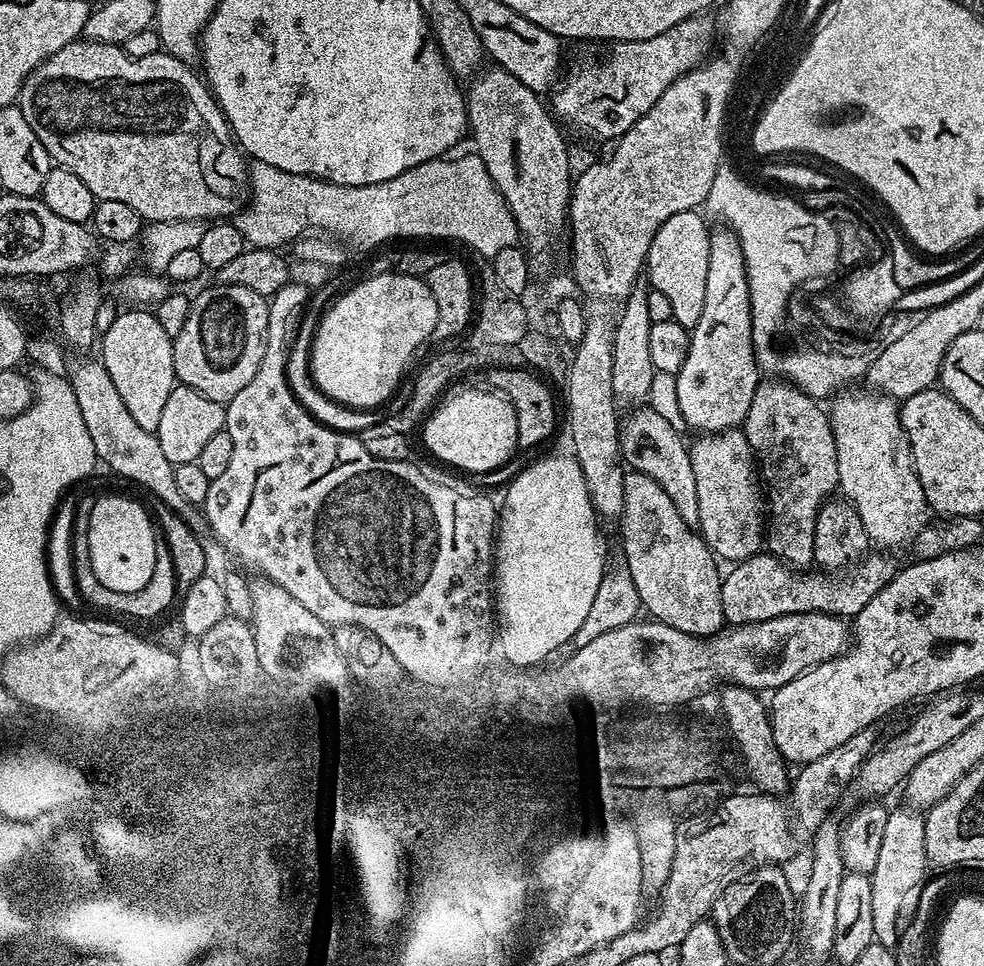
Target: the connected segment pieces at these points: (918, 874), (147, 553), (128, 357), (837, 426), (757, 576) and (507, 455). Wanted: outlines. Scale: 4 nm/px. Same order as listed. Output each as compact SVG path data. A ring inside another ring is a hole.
M909 806L892 808L886 818L886 831L882 834L882 846L878 850L878 866L870 874L872 891L872 916L874 917L874 941L877 944L895 949L900 936L900 909L902 900L915 893L925 883L926 834L924 816Z
M104 496L96 500L88 508L88 549L90 550L90 566L106 586L106 590L114 590L122 594L140 592L150 582L150 574L154 574L154 562L158 547L158 532L154 520L148 517L148 512L136 500L128 496Z
M132 310L124 312L108 329L103 329L104 345L101 346L102 363L110 374L110 379L126 402L126 410L142 430L156 433L158 421L162 418L162 410L166 406L166 398L170 398L170 390L178 381L174 374L174 354L172 353L173 337L162 330L158 318L148 310Z
M852 390L841 391L831 401L833 404L832 408L830 407L834 446L838 458L839 491L843 499L852 504L854 510L858 510L858 518L862 518L862 526L866 526L868 539L875 547L876 544L880 547L877 549L892 550L888 548L900 548L903 544L911 545L927 525L926 514L929 507L921 480L916 473L912 448L908 445L908 436L904 433L904 427L900 421L897 401L876 390L848 391Z
M757 554L749 560L741 560L729 576L727 573L723 577L721 594L725 621L732 626L753 624L799 612L828 612L831 616L855 618L862 606L866 606L878 590L885 588L898 571L898 564L888 557L891 555L872 555L865 555L855 567L845 571L840 581L828 574L811 576L811 571L797 570L771 554Z
M477 388L444 400L423 421L424 444L438 459L464 472L492 472L511 458L512 451L517 451L518 422L503 396Z

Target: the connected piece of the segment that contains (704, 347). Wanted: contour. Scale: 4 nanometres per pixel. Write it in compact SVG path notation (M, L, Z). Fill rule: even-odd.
M718 230L712 232L710 238L710 263L706 270L706 303L702 305L702 318L698 318L698 326L690 329L690 350L686 362L682 362L682 370L676 375L675 382L678 386L678 410L680 411L680 419L686 425L697 428L695 431L700 434L709 432L724 432L728 428L740 428L743 425L746 414L750 410L750 402L754 402L754 394L756 387L762 382L762 373L760 365L756 363L756 351L754 350L754 342L752 341L752 315L750 314L750 286L746 278L746 262L742 254L742 246L740 239L736 233L731 230Z

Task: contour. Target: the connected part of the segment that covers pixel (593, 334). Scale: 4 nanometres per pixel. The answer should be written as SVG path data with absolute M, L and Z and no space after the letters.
M589 315L586 334L575 345L576 357L569 363L569 378L563 389L568 399L568 436L572 439L571 451L576 457L578 466L582 466L582 474L586 478L586 490L590 494L590 502L596 508L597 517L619 517L623 510L623 482L626 473L620 455L621 417L616 417L618 401L614 394L614 320L613 317Z

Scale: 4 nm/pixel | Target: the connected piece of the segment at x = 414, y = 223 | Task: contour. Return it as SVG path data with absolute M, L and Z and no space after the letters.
M470 154L460 156L457 160L452 159L422 162L398 174L398 178L370 186L332 184L329 180L318 180L315 176L290 174L286 170L278 170L278 166L257 160L248 169L250 195L244 207L236 213L234 223L244 235L245 245L254 248L279 249L280 244L291 245L313 230L327 234L345 245L353 244L356 248L379 249L383 240L396 240L399 236L445 236L448 240L461 240L474 251L481 252L484 258L491 258L498 254L498 250L513 247L518 240L515 219L487 173L482 158L477 154Z

